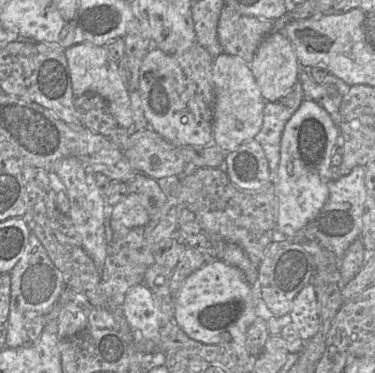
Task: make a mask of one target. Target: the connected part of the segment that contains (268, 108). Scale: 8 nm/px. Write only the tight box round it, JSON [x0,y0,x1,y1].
[255,79,305,182]

